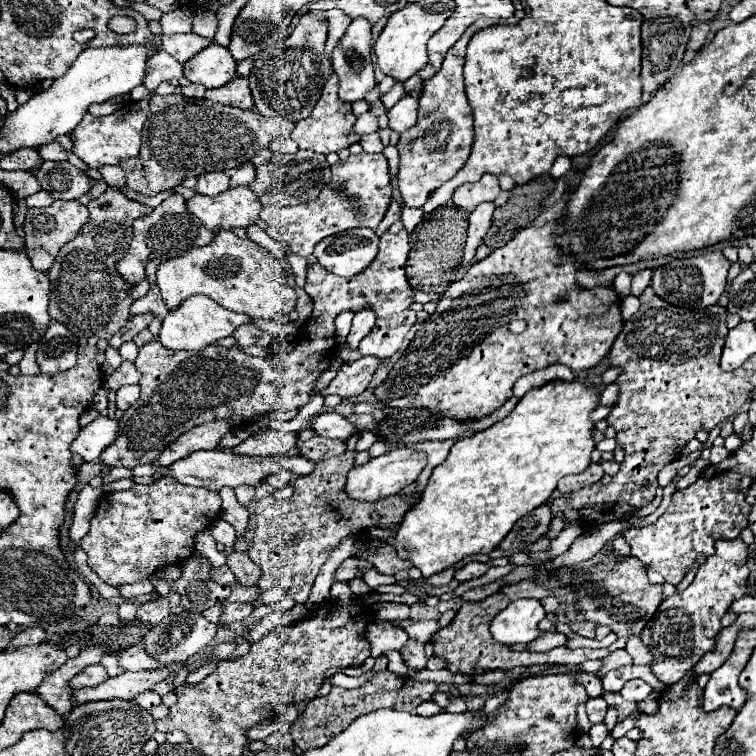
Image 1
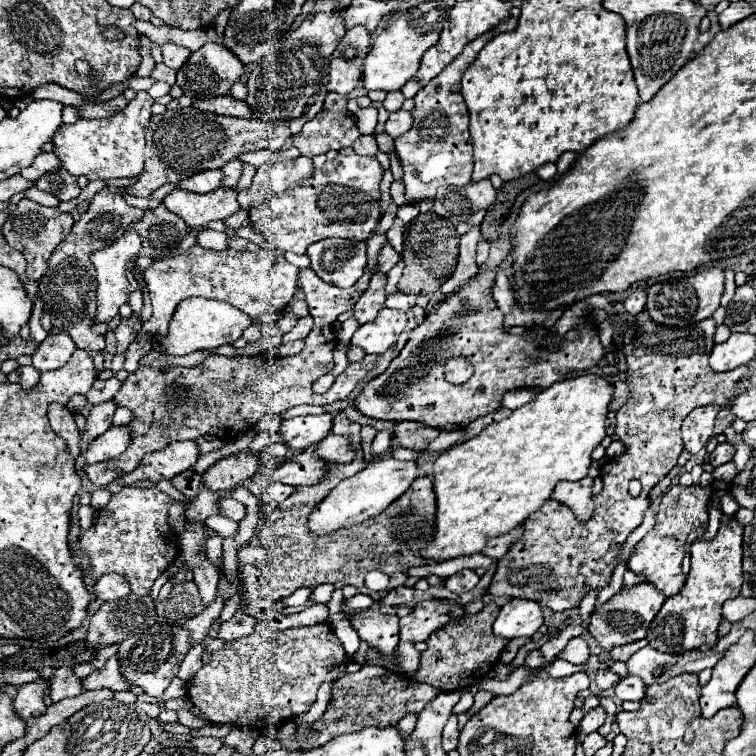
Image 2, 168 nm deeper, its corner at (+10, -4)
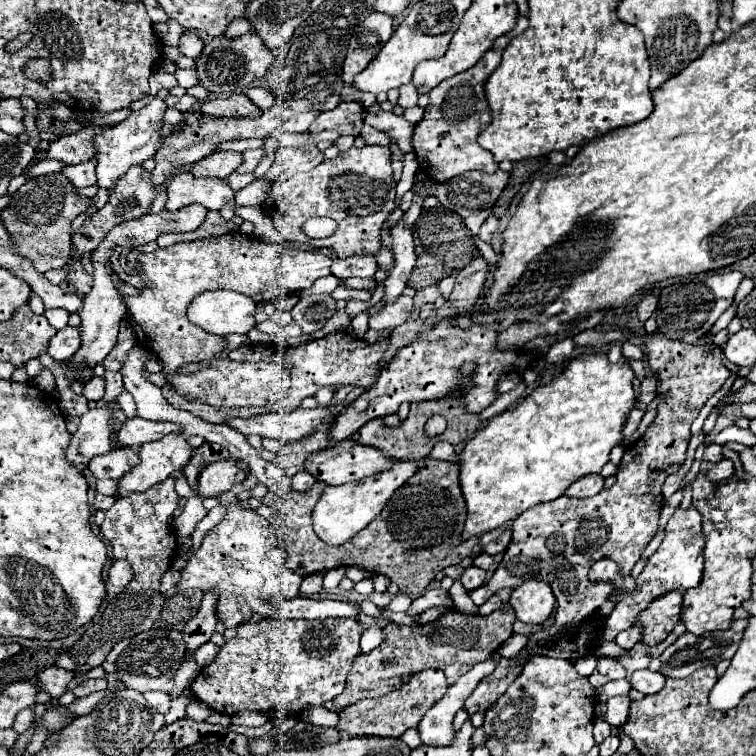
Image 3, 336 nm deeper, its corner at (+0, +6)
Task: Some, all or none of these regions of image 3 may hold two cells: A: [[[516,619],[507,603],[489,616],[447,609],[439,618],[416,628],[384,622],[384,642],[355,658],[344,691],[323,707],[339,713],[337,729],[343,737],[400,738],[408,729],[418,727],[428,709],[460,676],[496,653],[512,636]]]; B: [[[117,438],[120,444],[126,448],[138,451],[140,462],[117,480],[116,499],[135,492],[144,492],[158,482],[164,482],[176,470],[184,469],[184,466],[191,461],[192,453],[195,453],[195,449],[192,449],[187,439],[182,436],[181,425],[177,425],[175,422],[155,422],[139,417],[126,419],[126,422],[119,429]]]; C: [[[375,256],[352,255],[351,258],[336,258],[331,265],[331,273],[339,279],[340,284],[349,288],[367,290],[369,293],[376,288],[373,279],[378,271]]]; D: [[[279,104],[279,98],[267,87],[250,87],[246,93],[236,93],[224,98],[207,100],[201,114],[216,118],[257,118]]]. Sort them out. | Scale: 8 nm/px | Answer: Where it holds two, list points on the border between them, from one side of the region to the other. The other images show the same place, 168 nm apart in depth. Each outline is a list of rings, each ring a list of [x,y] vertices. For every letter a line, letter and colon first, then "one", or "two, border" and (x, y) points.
A: two, border (448, 686), (440, 669), (423, 669), (398, 689), (381, 697), (359, 699), (339, 713)
B: two, border (180, 433), (170, 432), (159, 439), (147, 441), (138, 451)
C: two, border (372, 278), (357, 278), (353, 276), (340, 282)
D: two, border (245, 93), (253, 103), (262, 112)

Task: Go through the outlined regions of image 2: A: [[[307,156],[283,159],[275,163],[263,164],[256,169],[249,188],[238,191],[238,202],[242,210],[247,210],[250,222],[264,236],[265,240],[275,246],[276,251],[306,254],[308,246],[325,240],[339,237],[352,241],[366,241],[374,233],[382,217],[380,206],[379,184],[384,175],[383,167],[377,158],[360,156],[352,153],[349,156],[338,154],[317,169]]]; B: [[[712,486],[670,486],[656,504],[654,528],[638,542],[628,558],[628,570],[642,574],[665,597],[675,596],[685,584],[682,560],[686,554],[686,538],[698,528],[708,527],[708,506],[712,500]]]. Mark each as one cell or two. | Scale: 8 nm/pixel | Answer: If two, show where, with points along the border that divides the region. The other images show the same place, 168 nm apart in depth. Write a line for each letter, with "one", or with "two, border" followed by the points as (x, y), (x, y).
A: two, border (315, 168), (310, 177), (297, 186), (277, 196), (268, 197), (248, 211)
B: one

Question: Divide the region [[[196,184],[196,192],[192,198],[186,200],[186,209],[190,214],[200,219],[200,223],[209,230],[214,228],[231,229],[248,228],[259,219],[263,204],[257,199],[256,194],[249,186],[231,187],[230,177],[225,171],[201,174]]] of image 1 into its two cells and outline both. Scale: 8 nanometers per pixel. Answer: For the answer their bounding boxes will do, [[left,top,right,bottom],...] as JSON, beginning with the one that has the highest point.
[[195,171,231,196],[186,186,263,230]]

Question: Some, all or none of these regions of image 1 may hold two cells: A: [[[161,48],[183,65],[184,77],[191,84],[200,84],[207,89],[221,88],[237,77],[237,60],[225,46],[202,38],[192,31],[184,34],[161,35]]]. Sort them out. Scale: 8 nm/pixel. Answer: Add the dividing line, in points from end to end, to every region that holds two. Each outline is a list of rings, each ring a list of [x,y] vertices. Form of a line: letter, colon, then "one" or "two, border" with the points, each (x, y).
A: two, border (212, 42), (197, 52), (182, 64)

